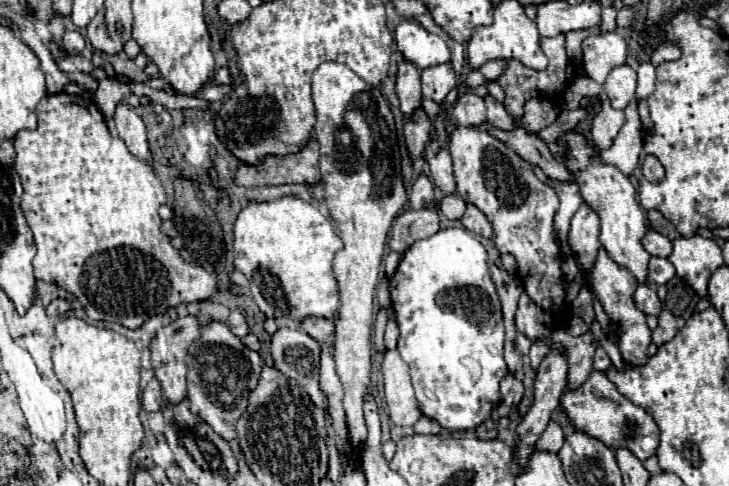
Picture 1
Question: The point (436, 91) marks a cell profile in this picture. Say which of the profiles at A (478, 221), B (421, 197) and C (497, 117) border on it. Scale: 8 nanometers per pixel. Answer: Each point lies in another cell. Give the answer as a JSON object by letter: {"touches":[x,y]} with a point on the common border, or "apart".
{"A":"apart","B":"apart","C":"apart"}

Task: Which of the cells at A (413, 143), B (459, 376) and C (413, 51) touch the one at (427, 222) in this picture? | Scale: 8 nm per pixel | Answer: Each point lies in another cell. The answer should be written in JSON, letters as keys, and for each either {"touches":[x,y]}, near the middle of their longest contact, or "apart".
{"A":"apart","B":{"touches":[422,238]},"C":"apart"}

